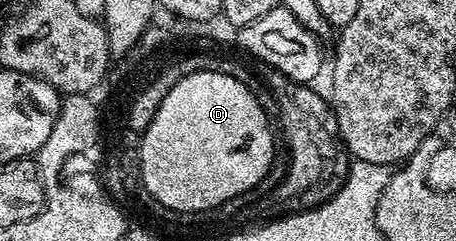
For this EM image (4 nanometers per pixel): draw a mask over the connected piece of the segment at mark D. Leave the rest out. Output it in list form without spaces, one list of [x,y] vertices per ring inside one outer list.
[[[200,68],[200,70],[192,69],[180,82],[173,84],[173,88],[165,96],[165,100],[161,100],[161,108],[157,108],[157,116],[153,116],[149,128],[142,131],[139,143],[142,184],[151,194],[152,199],[167,209],[182,211],[211,210],[215,206],[221,206],[226,204],[226,202],[233,201],[239,194],[243,194],[247,190],[254,189],[263,178],[267,177],[275,154],[274,136],[271,134],[264,107],[264,103],[255,99],[253,92],[240,80],[235,79],[233,75],[222,74],[216,70],[208,70],[206,68]]]

